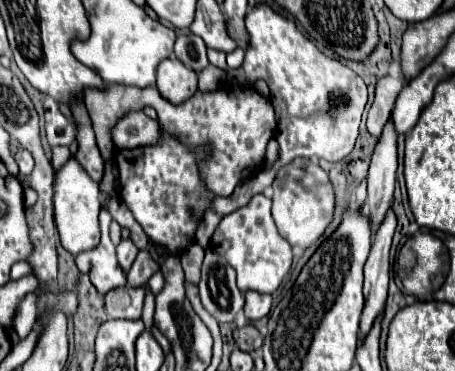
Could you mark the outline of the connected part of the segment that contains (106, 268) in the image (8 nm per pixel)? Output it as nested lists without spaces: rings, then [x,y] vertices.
[[[104,207],[104,231],[102,231],[102,239],[98,247],[82,252],[75,257],[80,273],[90,277],[98,293],[108,293],[112,289],[126,285],[126,275],[116,261],[116,247],[110,241],[110,233],[108,233],[110,223],[112,223],[112,215]]]

